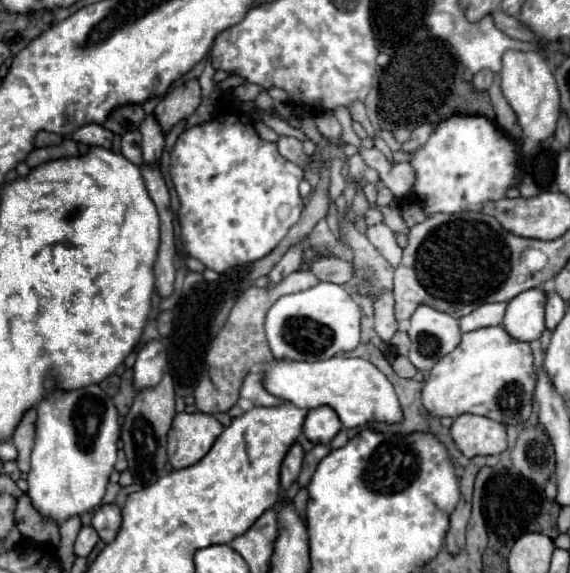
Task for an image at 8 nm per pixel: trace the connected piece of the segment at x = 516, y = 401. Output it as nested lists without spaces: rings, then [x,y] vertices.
[[[488,326],[480,330],[472,330],[462,334],[462,342],[458,344],[452,354],[446,354],[436,366],[430,370],[428,378],[424,380],[422,388],[422,404],[434,418],[458,418],[460,414],[476,414],[486,416],[494,420],[496,414],[504,414],[504,420],[496,420],[504,426],[522,426],[528,422],[532,414],[532,396],[534,396],[534,364],[532,364],[532,352],[528,350],[526,342],[516,342],[514,338],[508,338],[504,334],[502,326]]]

